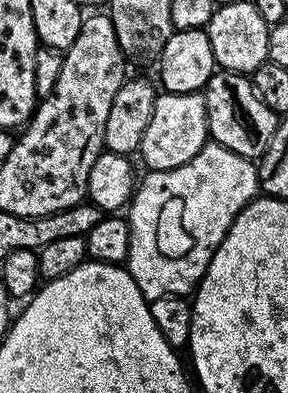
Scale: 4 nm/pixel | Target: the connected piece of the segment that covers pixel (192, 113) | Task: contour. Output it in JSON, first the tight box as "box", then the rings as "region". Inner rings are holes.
{"box":[139,91,210,172],"region":[[[162,91],[155,102],[155,110],[151,110],[151,122],[141,139],[139,157],[150,172],[162,172],[183,166],[199,154],[199,150],[210,139],[209,123],[207,122],[207,106],[201,92],[167,92]]]}

